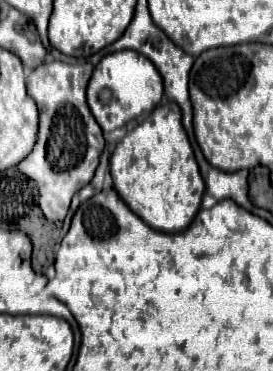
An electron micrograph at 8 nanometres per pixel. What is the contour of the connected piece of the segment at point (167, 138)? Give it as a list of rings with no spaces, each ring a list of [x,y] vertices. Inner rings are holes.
[[[171,101],[159,103],[149,117],[129,131],[111,153],[113,187],[125,205],[157,231],[183,231],[201,207],[205,183],[191,143],[181,125],[181,109]]]

